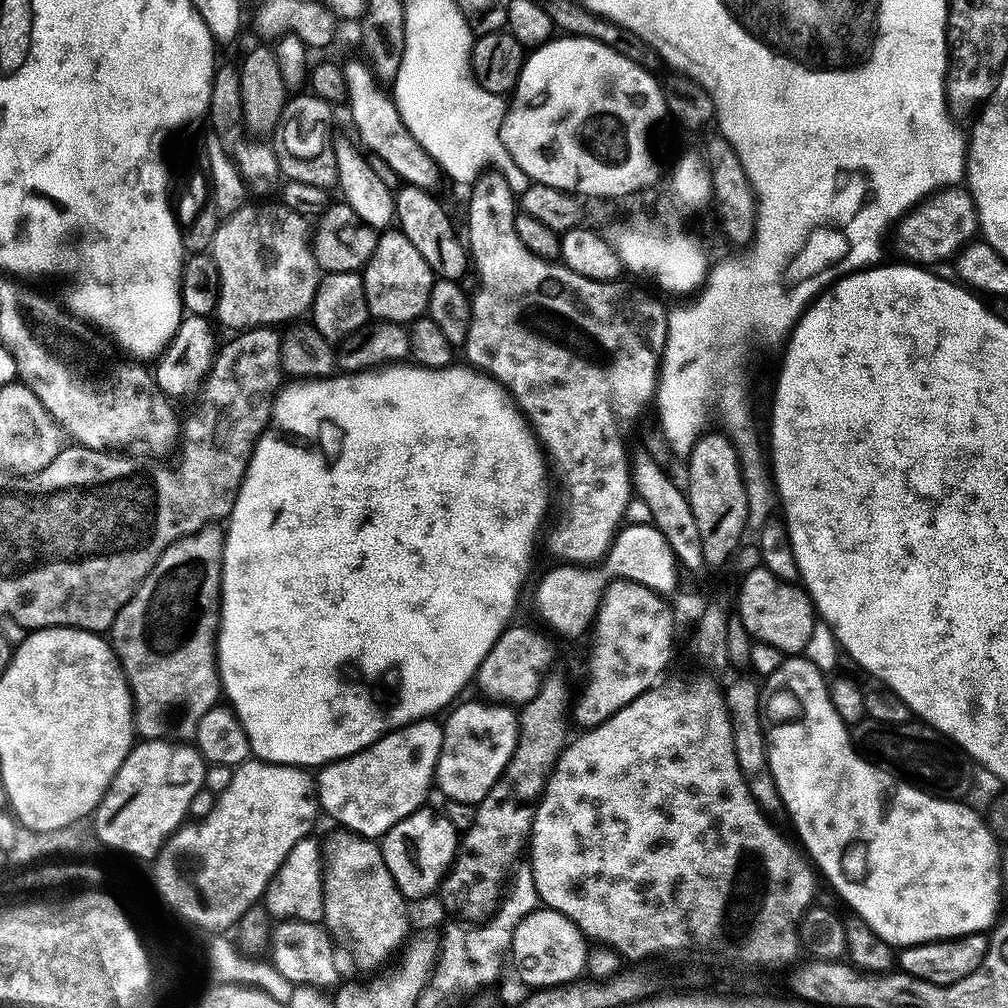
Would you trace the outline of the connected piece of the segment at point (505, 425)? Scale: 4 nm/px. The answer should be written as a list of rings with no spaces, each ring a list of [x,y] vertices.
[[[389,362],[389,363],[385,363],[385,364],[384,364],[384,365],[383,365],[383,366],[375,366],[375,367],[370,367],[370,368],[365,368],[365,369],[363,369],[363,370],[361,370],[361,371],[356,371],[356,372],[344,372],[344,373],[343,373],[343,374],[339,374],[339,375],[340,375],[340,376],[332,376],[332,375],[333,375],[333,374],[324,374],[324,375],[321,375],[321,376],[320,376],[320,377],[319,377],[319,378],[296,378],[296,379],[293,379],[293,381],[294,381],[294,382],[293,382],[293,384],[288,384],[288,383],[285,383],[285,384],[284,384],[284,385],[283,385],[283,387],[281,387],[281,388],[280,388],[280,389],[279,389],[279,391],[277,391],[277,393],[276,393],[276,395],[275,395],[275,397],[274,397],[274,399],[273,399],[273,402],[272,402],[272,418],[271,418],[271,420],[269,420],[269,421],[268,421],[268,426],[267,426],[267,428],[265,428],[265,430],[264,430],[264,432],[263,432],[263,434],[262,434],[262,435],[261,435],[261,436],[260,436],[260,439],[259,439],[259,440],[257,440],[257,442],[256,442],[256,448],[255,448],[255,450],[254,450],[254,451],[253,451],[253,452],[252,452],[252,457],[251,457],[251,458],[250,458],[250,462],[249,462],[249,463],[248,463],[248,469],[247,469],[247,470],[246,470],[246,474],[245,474],[245,475],[244,475],[244,481],[243,481],[243,482],[242,482],[242,486],[241,486],[241,487],[240,487],[240,489],[239,489],[239,490],[238,490],[238,494],[237,494],[237,495],[236,495],[236,501],[235,501],[235,502],[234,502],[234,506],[233,506],[233,507],[232,507],[232,515],[231,515],[231,516],[229,516],[229,517],[227,517],[227,520],[226,520],[226,531],[225,531],[225,532],[224,532],[224,569],[223,569],[223,570],[222,570],[222,574],[221,574],[221,575],[220,575],[220,631],[219,631],[219,633],[218,633],[218,635],[217,635],[217,638],[216,638],[216,659],[217,659],[217,661],[218,661],[218,667],[219,667],[219,669],[220,669],[220,686],[221,686],[221,689],[222,689],[222,692],[223,692],[223,695],[224,695],[224,696],[225,696],[225,697],[226,697],[226,700],[227,700],[227,696],[228,696],[228,700],[229,700],[229,701],[228,701],[228,700],[227,700],[227,703],[228,703],[228,704],[229,704],[229,705],[230,705],[230,706],[231,706],[231,708],[232,708],[232,710],[233,710],[233,711],[234,711],[234,712],[235,712],[235,714],[236,714],[236,716],[237,716],[237,717],[239,717],[239,719],[240,719],[240,721],[241,721],[241,722],[242,722],[242,724],[243,724],[243,726],[244,726],[244,729],[245,729],[245,730],[246,730],[246,732],[247,732],[247,734],[248,734],[248,741],[249,741],[249,742],[250,742],[250,746],[251,746],[251,747],[252,747],[252,756],[253,756],[253,757],[255,757],[255,759],[258,759],[258,760],[264,760],[264,761],[266,761],[266,763],[268,763],[268,764],[294,764],[294,765],[297,765],[297,766],[312,766],[312,765],[308,765],[308,764],[316,764],[316,765],[315,765],[315,766],[323,766],[323,765],[326,765],[326,764],[330,764],[330,763],[332,763],[332,761],[334,761],[334,760],[341,760],[341,759],[342,759],[342,758],[344,758],[344,757],[346,757],[346,756],[353,756],[353,755],[354,755],[354,753],[355,753],[355,752],[361,752],[361,751],[362,751],[362,749],[364,749],[364,748],[368,748],[368,747],[369,747],[369,746],[370,746],[370,745],[372,745],[372,743],[373,743],[373,742],[375,742],[375,741],[376,741],[376,740],[381,740],[381,738],[382,738],[382,737],[384,737],[384,735],[385,735],[385,734],[387,734],[387,732],[394,732],[394,731],[396,731],[396,729],[398,729],[398,728],[405,728],[405,727],[406,727],[406,725],[408,725],[408,724],[413,724],[413,723],[414,723],[414,722],[415,722],[415,720],[423,720],[423,719],[425,719],[425,717],[427,717],[427,716],[428,716],[428,715],[429,715],[429,714],[436,714],[436,713],[432,713],[432,712],[436,712],[436,711],[438,711],[438,710],[439,710],[439,708],[444,708],[444,707],[445,707],[445,708],[444,708],[444,709],[447,709],[447,708],[448,708],[448,707],[449,707],[449,705],[451,705],[451,704],[452,704],[452,703],[453,703],[453,701],[455,701],[455,700],[456,700],[456,699],[457,699],[457,697],[456,697],[456,698],[455,698],[455,696],[456,696],[456,695],[458,695],[458,694],[459,694],[459,692],[460,692],[460,687],[462,687],[462,686],[463,686],[463,684],[464,684],[464,680],[468,680],[468,681],[471,681],[471,680],[472,680],[472,679],[473,679],[473,677],[475,677],[475,675],[476,675],[476,673],[477,673],[477,671],[478,671],[478,669],[479,669],[479,667],[480,667],[480,662],[481,662],[481,660],[483,660],[483,659],[484,659],[484,657],[485,657],[485,655],[486,655],[486,652],[485,652],[485,649],[484,649],[484,648],[483,648],[483,647],[482,647],[482,648],[481,648],[481,649],[480,649],[480,648],[475,648],[475,646],[474,646],[474,645],[472,645],[472,644],[468,644],[468,632],[473,632],[473,636],[472,636],[472,640],[473,640],[473,642],[474,642],[474,643],[476,643],[476,644],[480,644],[480,643],[482,643],[482,642],[483,642],[483,640],[488,640],[488,641],[487,641],[487,642],[492,642],[492,641],[495,641],[495,640],[496,640],[496,639],[497,639],[497,637],[499,637],[499,635],[500,635],[500,633],[501,633],[501,632],[503,632],[503,631],[504,631],[504,629],[505,629],[505,628],[507,628],[507,627],[509,627],[509,624],[510,624],[510,621],[509,621],[509,620],[507,620],[507,619],[506,619],[506,618],[505,618],[505,616],[504,616],[504,612],[514,612],[514,609],[515,609],[515,608],[516,608],[516,607],[517,607],[517,605],[516,605],[516,599],[518,599],[518,598],[519,598],[519,596],[520,596],[520,587],[522,587],[522,586],[523,586],[523,584],[524,584],[524,579],[526,579],[526,578],[527,578],[527,576],[528,576],[528,567],[530,567],[530,566],[531,566],[531,564],[532,564],[532,547],[534,547],[534,546],[535,546],[535,544],[536,544],[536,535],[538,535],[538,534],[539,534],[539,532],[540,532],[540,523],[542,523],[542,522],[543,522],[543,520],[544,520],[544,511],[546,511],[546,510],[547,510],[547,508],[548,508],[548,468],[549,468],[549,465],[548,465],[548,464],[547,464],[547,463],[546,463],[546,452],[545,452],[545,450],[544,450],[544,448],[543,448],[543,447],[542,447],[542,445],[541,445],[541,443],[540,443],[540,441],[539,441],[539,440],[538,440],[538,439],[537,439],[537,437],[536,437],[536,433],[535,433],[535,432],[533,432],[533,430],[532,430],[532,425],[531,425],[531,424],[529,424],[529,423],[528,423],[528,418],[527,418],[527,416],[525,416],[525,415],[524,415],[524,413],[523,413],[523,412],[521,412],[521,410],[520,410],[520,406],[519,406],[519,404],[517,404],[517,403],[516,403],[516,401],[515,401],[515,400],[513,400],[513,399],[512,399],[512,395],[511,395],[511,393],[510,393],[510,392],[509,392],[509,391],[508,391],[508,389],[506,389],[506,388],[505,388],[505,387],[504,387],[504,385],[502,385],[502,384],[501,384],[501,383],[500,383],[500,382],[499,382],[499,381],[497,381],[497,380],[496,380],[496,379],[495,379],[495,377],[493,377],[493,376],[489,376],[489,375],[488,375],[488,373],[487,373],[487,372],[485,372],[485,371],[483,371],[483,370],[481,370],[481,369],[479,369],[479,368],[477,368],[477,367],[475,367],[475,366],[467,366],[467,367],[468,367],[468,368],[459,368],[459,366],[458,366],[458,364],[459,364],[459,363],[456,363],[456,362],[453,362],[453,363],[451,363],[451,364],[449,364],[449,365],[448,365],[448,366],[447,366],[447,367],[442,367],[442,368],[427,368],[427,367],[425,367],[425,366],[421,366],[421,365],[419,365],[419,364],[417,364],[417,363],[415,363],[415,362]]]

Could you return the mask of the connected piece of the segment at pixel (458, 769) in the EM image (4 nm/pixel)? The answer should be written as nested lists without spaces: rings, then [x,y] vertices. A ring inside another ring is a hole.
[[[476,700],[470,701],[469,704],[457,703],[447,713],[448,721],[443,721],[444,737],[440,757],[436,763],[434,784],[438,792],[440,788],[445,801],[453,800],[475,805],[482,803],[492,787],[501,783],[514,752],[518,731],[517,713],[506,704],[483,703],[479,704]]]

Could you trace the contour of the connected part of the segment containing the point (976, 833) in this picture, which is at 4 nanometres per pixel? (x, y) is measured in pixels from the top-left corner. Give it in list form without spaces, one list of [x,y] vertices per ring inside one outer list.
[[[796,654],[785,659],[780,668],[774,670],[766,680],[766,684],[768,684],[768,696],[766,692],[768,770],[777,784],[778,794],[781,795],[784,803],[787,819],[792,819],[792,824],[796,827],[797,834],[800,835],[801,842],[799,841],[799,843],[802,845],[807,859],[815,865],[823,879],[824,876],[828,879],[829,886],[827,885],[827,887],[833,893],[836,891],[852,907],[851,911],[860,917],[878,938],[897,949],[912,948],[916,944],[932,944],[936,940],[956,940],[960,936],[987,933],[997,923],[1002,912],[1000,910],[1000,887],[1002,887],[1000,853],[1002,848],[996,835],[989,830],[987,819],[981,813],[979,816],[968,805],[968,802],[943,800],[932,796],[929,792],[923,792],[921,788],[916,788],[913,784],[906,783],[905,780],[894,778],[890,774],[886,774],[886,770],[871,764],[858,751],[857,745],[856,748],[852,745],[852,740],[848,737],[849,725],[845,724],[844,719],[838,714],[838,710],[834,710],[834,702],[830,702],[828,693],[829,681],[824,678],[826,678],[825,673],[814,662],[805,659],[803,655]]]

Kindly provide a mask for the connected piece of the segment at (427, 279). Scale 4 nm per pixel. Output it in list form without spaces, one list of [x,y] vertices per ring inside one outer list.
[[[399,230],[379,233],[376,248],[362,269],[369,317],[377,316],[377,321],[404,326],[425,315],[431,298],[434,273],[428,265],[428,256],[419,250],[417,241]]]

